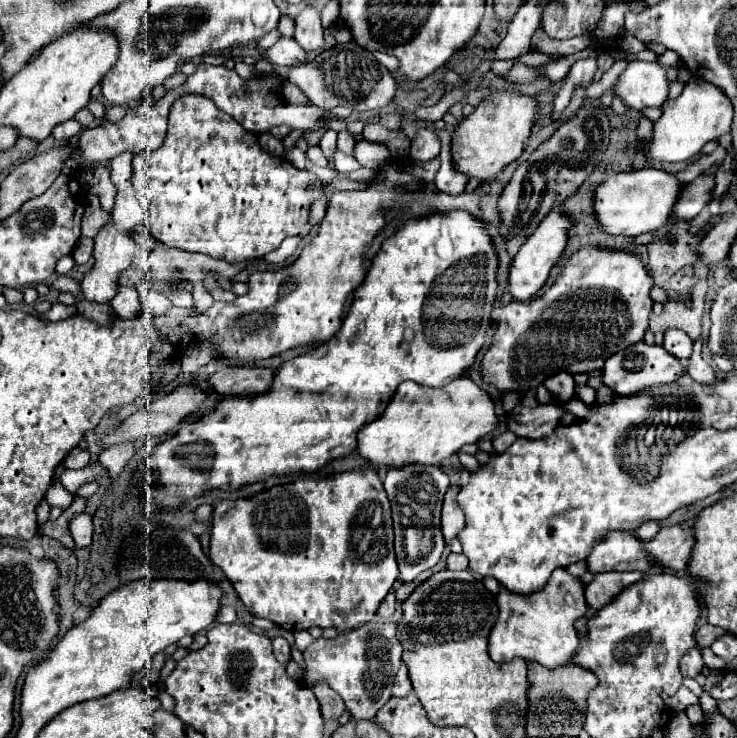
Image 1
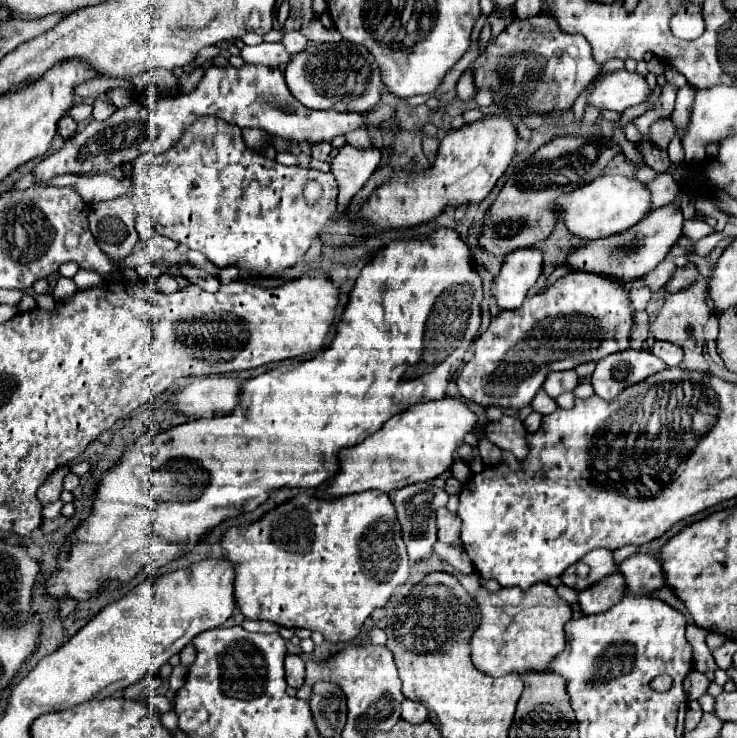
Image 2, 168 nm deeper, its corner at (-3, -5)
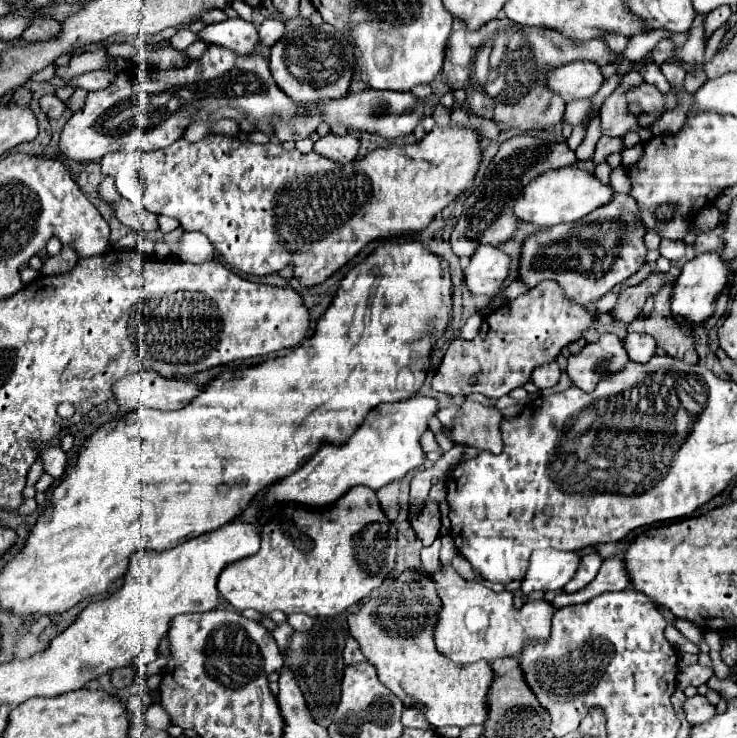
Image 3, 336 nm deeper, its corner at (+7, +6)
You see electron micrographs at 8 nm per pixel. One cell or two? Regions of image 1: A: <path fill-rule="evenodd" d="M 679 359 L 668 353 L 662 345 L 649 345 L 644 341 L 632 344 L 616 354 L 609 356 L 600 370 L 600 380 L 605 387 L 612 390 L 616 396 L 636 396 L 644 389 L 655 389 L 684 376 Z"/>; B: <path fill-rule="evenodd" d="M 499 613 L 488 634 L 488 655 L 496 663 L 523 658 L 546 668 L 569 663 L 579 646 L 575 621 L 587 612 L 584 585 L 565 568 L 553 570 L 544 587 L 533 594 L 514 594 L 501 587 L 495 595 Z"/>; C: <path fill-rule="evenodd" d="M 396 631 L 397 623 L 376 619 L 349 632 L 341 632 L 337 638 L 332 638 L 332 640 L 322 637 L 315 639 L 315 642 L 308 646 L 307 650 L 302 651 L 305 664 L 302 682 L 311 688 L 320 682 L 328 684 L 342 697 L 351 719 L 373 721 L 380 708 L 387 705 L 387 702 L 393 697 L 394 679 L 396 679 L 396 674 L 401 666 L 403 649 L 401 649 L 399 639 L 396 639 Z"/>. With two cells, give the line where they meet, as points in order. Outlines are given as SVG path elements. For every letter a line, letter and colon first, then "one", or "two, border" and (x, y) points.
A: one
B: one
C: one

